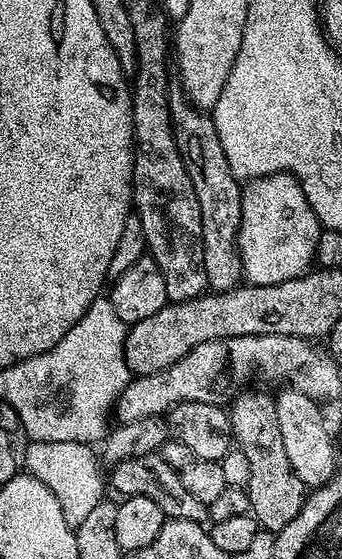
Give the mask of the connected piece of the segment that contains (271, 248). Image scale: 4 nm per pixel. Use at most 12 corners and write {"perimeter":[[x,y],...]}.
{"perimeter":[[299,182],[242,190],[244,278],[276,285],[316,260],[321,226]]}

